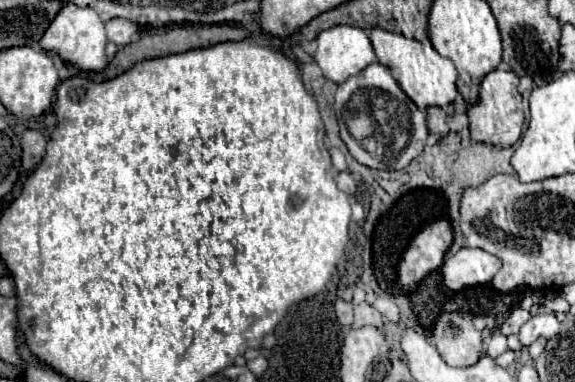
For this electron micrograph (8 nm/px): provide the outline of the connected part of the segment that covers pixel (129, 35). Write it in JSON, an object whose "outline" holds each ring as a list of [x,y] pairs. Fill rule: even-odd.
{"outline":[[[123,18],[109,20],[105,24],[105,30],[107,30],[107,38],[111,42],[115,42],[117,46],[131,44],[139,34],[139,26],[135,22],[131,22],[131,20],[123,20]]]}

